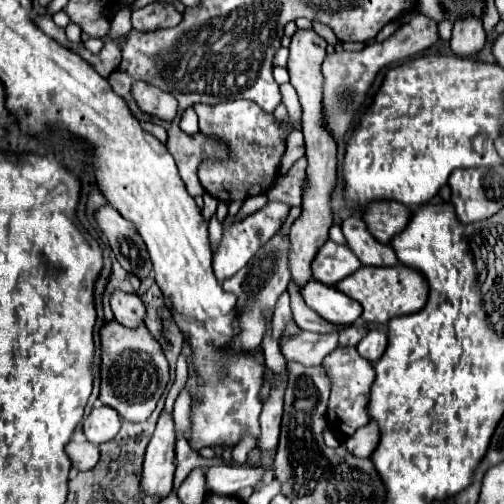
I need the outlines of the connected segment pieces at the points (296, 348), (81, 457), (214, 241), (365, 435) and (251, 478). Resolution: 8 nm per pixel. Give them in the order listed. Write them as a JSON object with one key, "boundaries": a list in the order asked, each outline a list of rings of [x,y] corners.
{"boundaries":[[[[303,330],[301,334],[295,334],[295,338],[281,340],[281,352],[285,360],[295,360],[305,366],[317,366],[329,352],[337,348],[337,336],[337,332],[313,334]]],[[[69,442],[65,446],[65,452],[77,470],[91,470],[99,462],[99,448],[91,442],[81,442],[81,444]]],[[[213,216],[209,220],[209,242],[213,246],[213,250],[217,250],[219,242],[221,242],[221,236],[223,236],[223,228],[221,228],[221,222],[217,222],[217,218]]],[[[375,422],[359,428],[351,438],[345,440],[345,448],[355,454],[357,458],[369,458],[379,442],[379,428]]],[[[211,466],[207,470],[205,490],[217,496],[235,496],[245,486],[255,486],[265,474],[265,468],[237,468],[237,466]]]]}

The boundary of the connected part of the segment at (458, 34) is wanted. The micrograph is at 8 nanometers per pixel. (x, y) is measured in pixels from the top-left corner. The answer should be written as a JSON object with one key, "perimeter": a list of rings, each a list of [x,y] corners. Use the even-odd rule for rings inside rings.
{"perimeter":[[[457,20],[451,36],[451,50],[459,58],[475,58],[485,46],[485,30],[481,20]]]}

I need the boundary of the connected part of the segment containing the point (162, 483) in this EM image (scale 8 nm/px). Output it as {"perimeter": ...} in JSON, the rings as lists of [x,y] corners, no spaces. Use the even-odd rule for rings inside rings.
{"perimeter":[[[161,412],[155,434],[147,446],[141,488],[147,496],[165,498],[173,488],[175,474],[175,428],[173,418],[167,412]]]}

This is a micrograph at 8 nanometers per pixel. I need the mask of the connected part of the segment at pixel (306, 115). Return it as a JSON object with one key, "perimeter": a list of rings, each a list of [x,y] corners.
{"perimeter":[[[297,30],[297,34],[291,38],[289,46],[289,76],[291,84],[299,94],[301,106],[303,106],[303,134],[305,134],[305,148],[307,148],[307,178],[309,178],[309,188],[303,194],[303,212],[301,216],[293,222],[291,232],[289,232],[289,270],[291,270],[291,282],[295,282],[297,288],[303,288],[311,278],[311,262],[315,260],[315,254],[319,248],[327,242],[327,232],[331,228],[331,208],[329,208],[329,196],[335,186],[337,178],[337,144],[327,130],[325,124],[325,114],[323,114],[323,74],[321,74],[321,64],[325,58],[325,48],[327,42],[317,36],[313,30]]]}

